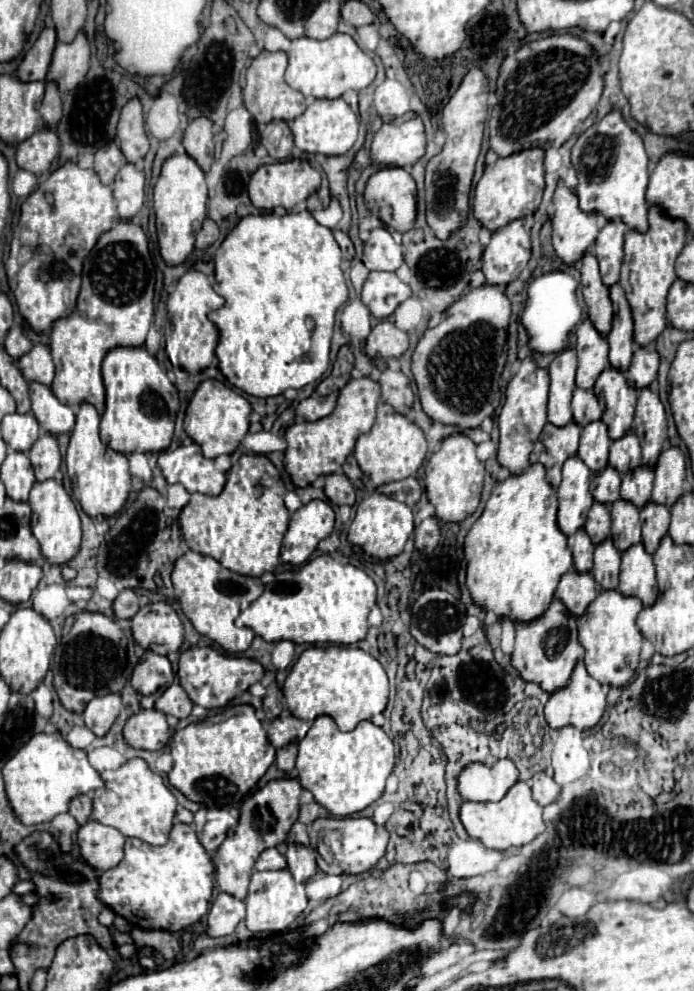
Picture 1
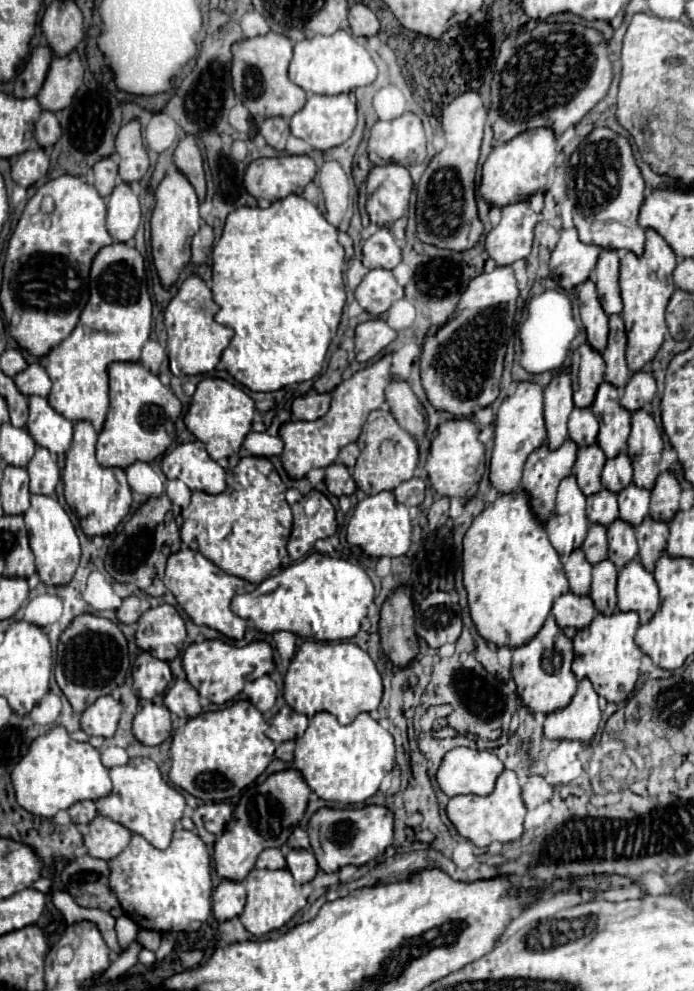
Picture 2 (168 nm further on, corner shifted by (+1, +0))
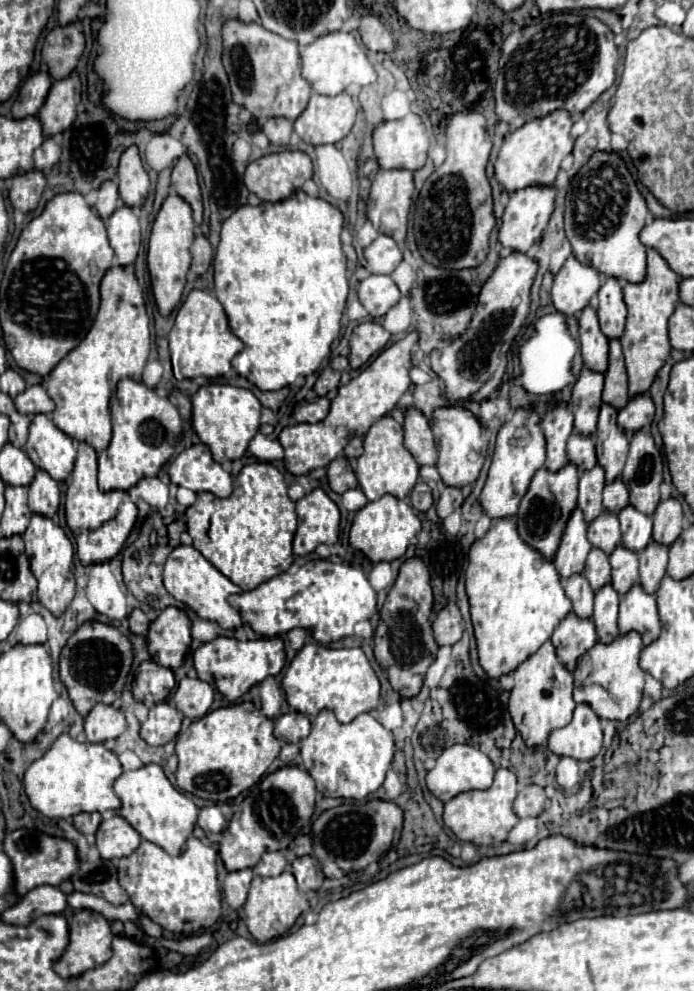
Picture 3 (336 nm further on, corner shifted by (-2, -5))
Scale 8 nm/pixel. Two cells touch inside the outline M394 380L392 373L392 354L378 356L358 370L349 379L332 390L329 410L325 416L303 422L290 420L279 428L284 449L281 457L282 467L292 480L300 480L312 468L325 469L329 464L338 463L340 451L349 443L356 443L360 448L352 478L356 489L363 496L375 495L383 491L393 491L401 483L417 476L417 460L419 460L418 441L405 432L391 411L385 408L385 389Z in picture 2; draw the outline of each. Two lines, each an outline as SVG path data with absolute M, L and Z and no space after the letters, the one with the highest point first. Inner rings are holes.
M392 354L378 356L358 370L349 379L332 390L329 410L325 416L303 422L290 420L279 428L284 449L281 457L282 467L292 480L300 480L312 468L325 469L329 464L338 463L340 451L349 443L357 443L365 421L373 410L382 409L386 403L385 389L394 380L392 373Z
M387 408L373 410L369 414L356 444L360 453L351 473L356 489L359 492L363 490L363 496L393 491L401 483L417 476L415 468L422 450L418 447L418 441L397 424L397 420Z

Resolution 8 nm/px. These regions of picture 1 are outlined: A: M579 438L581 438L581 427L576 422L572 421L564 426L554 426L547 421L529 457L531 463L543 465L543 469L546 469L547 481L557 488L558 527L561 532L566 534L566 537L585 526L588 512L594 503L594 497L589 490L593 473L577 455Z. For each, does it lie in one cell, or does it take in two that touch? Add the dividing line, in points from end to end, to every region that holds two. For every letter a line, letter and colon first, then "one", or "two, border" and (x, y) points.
A: two, border (576, 455), (571, 455), (563, 463), (560, 473), (561, 480), (557, 487)

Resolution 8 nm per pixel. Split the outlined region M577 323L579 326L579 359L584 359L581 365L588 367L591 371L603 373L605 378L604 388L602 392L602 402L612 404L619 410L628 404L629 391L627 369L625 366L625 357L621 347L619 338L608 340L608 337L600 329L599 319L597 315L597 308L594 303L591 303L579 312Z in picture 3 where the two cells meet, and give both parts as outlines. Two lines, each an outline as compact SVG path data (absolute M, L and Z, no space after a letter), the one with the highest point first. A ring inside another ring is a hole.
M591 303L579 312L579 359L584 359L581 365L591 371L604 373L609 363L609 340L601 331L597 308Z
M619 338L609 340L609 363L603 373L605 378L602 402L619 410L628 404L629 391L625 357Z

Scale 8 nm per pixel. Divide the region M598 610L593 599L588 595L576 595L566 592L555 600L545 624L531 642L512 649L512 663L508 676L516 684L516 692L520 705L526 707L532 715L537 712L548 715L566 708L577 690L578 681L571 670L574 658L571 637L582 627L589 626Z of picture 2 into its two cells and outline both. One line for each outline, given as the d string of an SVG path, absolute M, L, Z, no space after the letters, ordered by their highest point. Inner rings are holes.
M568 591L555 600L550 615L555 617L560 630L564 630L571 638L582 627L589 626L598 615L598 610L588 595L576 595Z
M547 617L545 624L531 642L512 649L512 663L508 676L516 684L520 705L532 715L537 712L548 715L566 708L577 690L578 681L571 670L574 658L572 639L560 630L555 617Z

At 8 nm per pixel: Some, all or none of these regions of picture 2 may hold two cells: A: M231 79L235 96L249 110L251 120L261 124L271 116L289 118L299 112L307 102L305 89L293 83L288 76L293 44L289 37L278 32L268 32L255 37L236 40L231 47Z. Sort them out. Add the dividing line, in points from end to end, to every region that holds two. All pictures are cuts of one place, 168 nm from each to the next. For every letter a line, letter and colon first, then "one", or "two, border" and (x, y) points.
A: one

